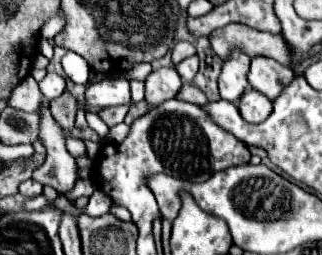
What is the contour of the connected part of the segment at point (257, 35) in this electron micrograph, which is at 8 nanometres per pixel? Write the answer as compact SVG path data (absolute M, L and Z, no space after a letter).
M229 24L225 28L215 30L215 34L209 38L215 54L219 54L223 60L229 58L229 50L237 46L239 50L245 50L249 58L255 56L267 56L273 58L285 66L293 64L293 52L289 50L289 44L281 34L269 34L269 32L257 32L249 26L241 24Z

